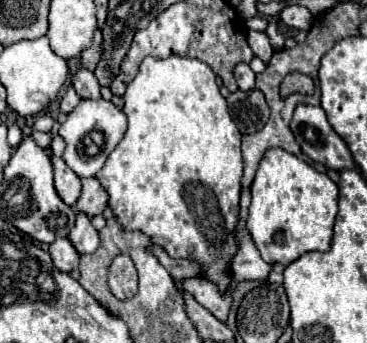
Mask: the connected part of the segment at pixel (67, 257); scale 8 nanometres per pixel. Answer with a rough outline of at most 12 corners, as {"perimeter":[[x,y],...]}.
{"perimeter":[[67,238],[49,246],[53,266],[71,272],[79,266],[79,252]]}

